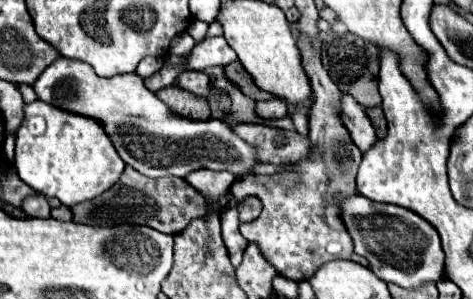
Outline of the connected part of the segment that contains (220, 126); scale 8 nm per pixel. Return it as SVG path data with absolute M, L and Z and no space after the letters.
M59 57L37 77L33 89L37 97L49 105L99 119L121 159L147 177L185 177L195 169L227 169L235 175L245 175L251 173L251 167L257 163L255 149L239 139L227 123L217 119L189 121L179 117L159 101L135 73L103 79L83 61Z

